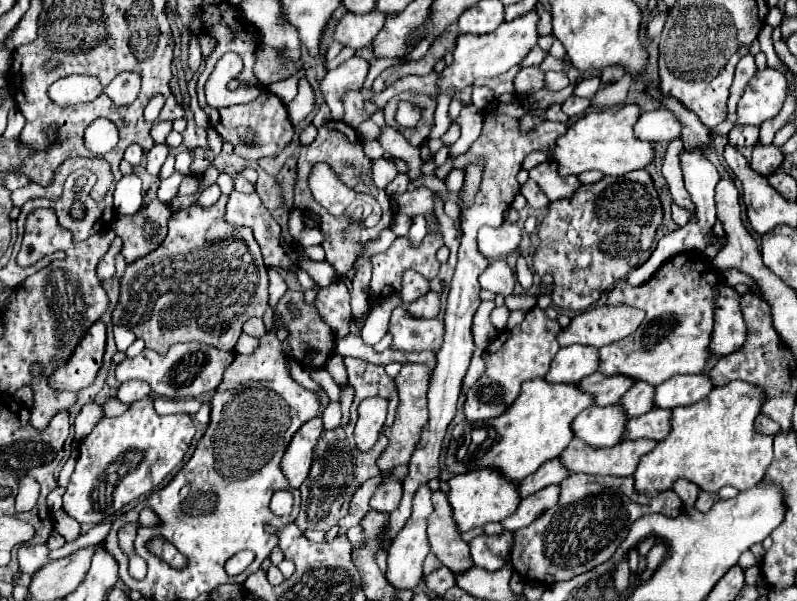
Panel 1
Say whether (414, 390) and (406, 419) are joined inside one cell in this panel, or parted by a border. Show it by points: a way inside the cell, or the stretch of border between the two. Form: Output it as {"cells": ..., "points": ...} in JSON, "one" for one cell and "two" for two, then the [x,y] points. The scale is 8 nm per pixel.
{"cells":"one","points":[[406,392]]}

